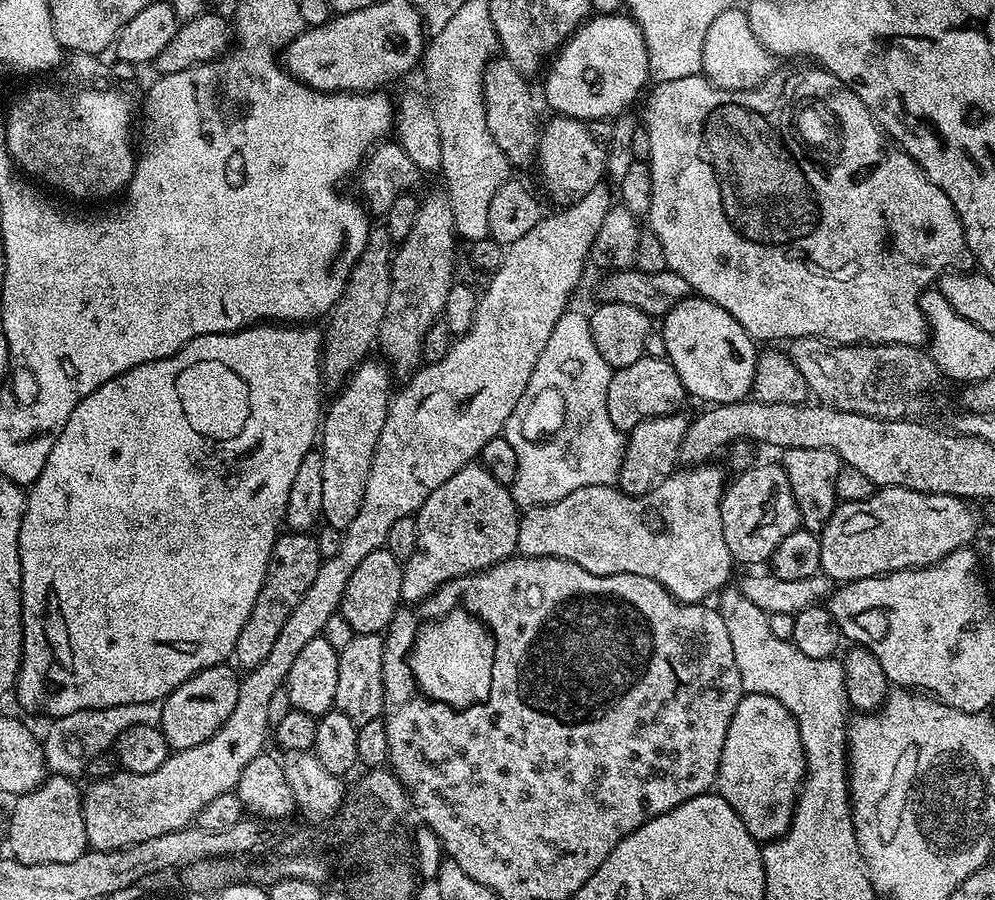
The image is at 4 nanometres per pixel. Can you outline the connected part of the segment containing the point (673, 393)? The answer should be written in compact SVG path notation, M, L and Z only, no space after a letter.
M645 354L638 362L630 362L630 366L615 369L606 390L606 410L610 410L610 422L614 422L619 432L625 434L643 420L673 415L683 400L686 400L686 393L682 378L678 378L678 370L674 370L672 363L663 356Z

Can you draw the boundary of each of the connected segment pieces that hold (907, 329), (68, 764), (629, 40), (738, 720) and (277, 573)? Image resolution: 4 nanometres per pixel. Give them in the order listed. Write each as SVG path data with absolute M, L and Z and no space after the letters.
M819 66L808 67L812 68L788 68L785 72L777 70L756 88L741 92L716 88L703 75L674 78L670 82L657 83L656 89L653 87L647 93L649 96L648 105L644 108L644 120L642 116L642 126L650 134L650 154L646 163L652 169L652 181L654 182L654 198L650 198L650 210L646 217L647 227L656 235L658 242L662 242L662 251L666 254L666 262L668 263L667 271L682 274L682 278L686 278L689 289L695 295L722 306L722 310L726 310L726 314L730 314L730 318L737 320L742 326L742 330L750 333L752 339L757 342L763 342L763 340L768 340L764 342L780 342L776 340L791 342L797 336L819 336L820 339L833 344L905 344L915 348L927 345L930 340L930 329L920 309L920 296L927 288L933 287L944 273L955 269L957 267L955 264L963 256L969 255L968 244L964 241L964 227L954 210L954 202L950 202L950 198L946 198L946 194L939 186L930 182L930 178L916 165L914 158L907 156L904 149L899 147L896 141L877 124L872 112L862 102L862 98L858 98L858 94L854 94L854 90L847 88L833 72L827 72Z
M154 699L151 702L128 703L126 706L91 708L90 710L75 711L55 717L49 724L46 736L42 738L44 746L45 767L53 775L70 776L73 778L87 768L88 764L102 752L108 751L115 745L118 737L130 726L158 726L162 718L163 700Z
M620 12L596 14L585 20L576 33L560 45L547 68L543 73L544 96L553 108L551 111L585 122L627 113L640 91L642 96L650 84L648 51L642 30L631 15Z
M770 694L744 695L726 730L715 791L742 818L742 826L750 830L753 838L771 842L786 834L803 780L804 751L794 714Z
M288 530L277 536L262 590L254 602L254 610L250 610L250 618L246 618L246 626L242 626L242 634L238 634L234 660L241 669L257 668L262 662L266 662L266 654L270 654L286 618L290 618L290 610L294 610L302 594L310 590L321 563L322 557L315 535Z

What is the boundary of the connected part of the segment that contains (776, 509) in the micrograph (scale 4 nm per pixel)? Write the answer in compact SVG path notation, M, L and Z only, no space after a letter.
M779 463L749 466L739 473L736 481L724 490L722 506L722 535L726 538L733 561L740 564L760 564L771 561L778 542L801 527L800 511L790 490L790 478Z

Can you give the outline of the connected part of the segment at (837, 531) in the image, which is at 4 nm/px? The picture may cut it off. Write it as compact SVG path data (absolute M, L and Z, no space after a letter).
M882 488L864 501L837 503L818 534L822 546L820 572L834 582L847 582L937 564L954 550L973 543L978 512L972 508L958 496L905 488Z

